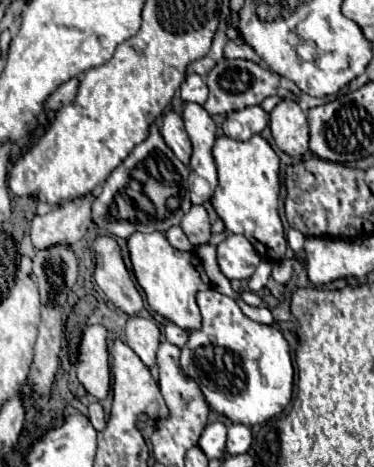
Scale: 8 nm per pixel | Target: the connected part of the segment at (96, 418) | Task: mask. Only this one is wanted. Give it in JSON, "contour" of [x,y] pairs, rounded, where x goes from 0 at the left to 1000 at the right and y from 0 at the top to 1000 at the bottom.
{"contour":[[[243,863],[238,867],[238,889],[233,897],[243,901],[243,910],[259,919],[259,923],[275,923],[281,919],[281,884],[275,884],[275,872],[265,863]]]}

